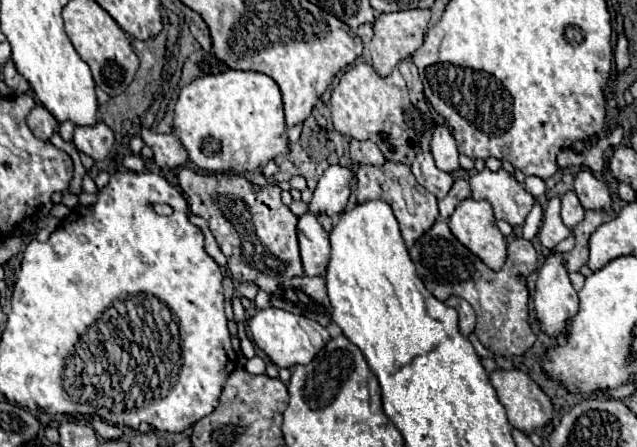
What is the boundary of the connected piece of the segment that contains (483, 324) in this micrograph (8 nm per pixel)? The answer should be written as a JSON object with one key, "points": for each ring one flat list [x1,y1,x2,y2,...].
{"points":[[437,220,433,228,413,244,409,254,417,268,417,276,423,280,427,290,441,302,445,302,449,296,465,298,477,314,475,334,479,336,479,340,493,354,513,358,527,352,537,340,535,332,529,326,527,308,527,276,537,270,537,252,525,238,511,238,507,250,509,258,505,266,499,272,493,272,451,234,445,220]]}

